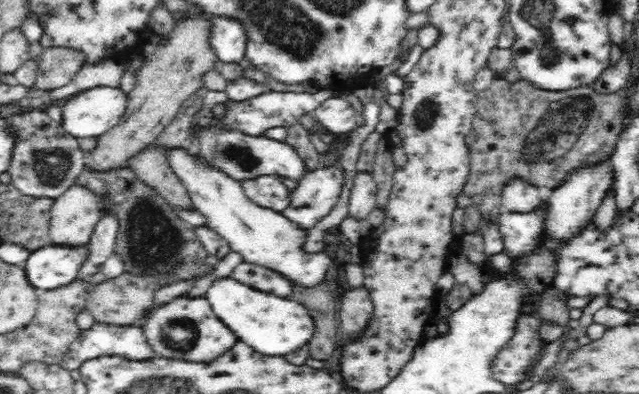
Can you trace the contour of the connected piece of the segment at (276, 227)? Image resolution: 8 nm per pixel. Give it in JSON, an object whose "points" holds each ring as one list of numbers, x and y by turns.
{"points":[[164,147,168,168,185,185,193,205,207,221,211,230,225,238,231,251,241,254,243,261,269,267,302,286,317,286,324,280,332,260,324,253,307,254,301,245,306,231,289,222,281,212,255,204,244,191,241,181,215,168,199,154,183,147]]}

